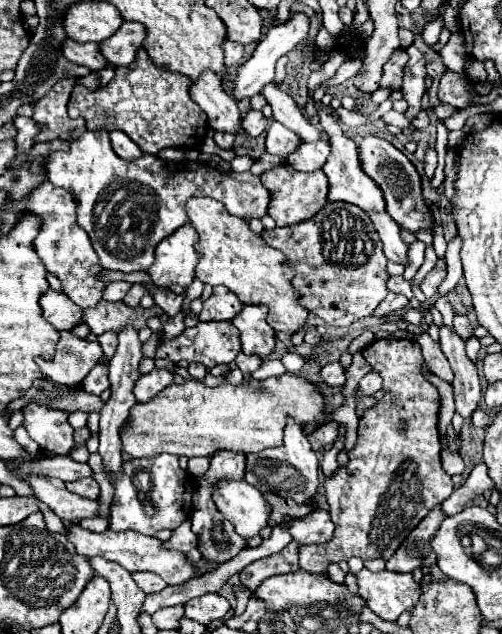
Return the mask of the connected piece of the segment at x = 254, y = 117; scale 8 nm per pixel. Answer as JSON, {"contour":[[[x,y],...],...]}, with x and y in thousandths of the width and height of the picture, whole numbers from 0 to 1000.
{"contour":[[[498,174],[486,186],[482,186],[482,205],[498,215],[498,218],[510,218],[518,215],[534,199],[534,189],[522,183],[522,177],[514,174]]]}

